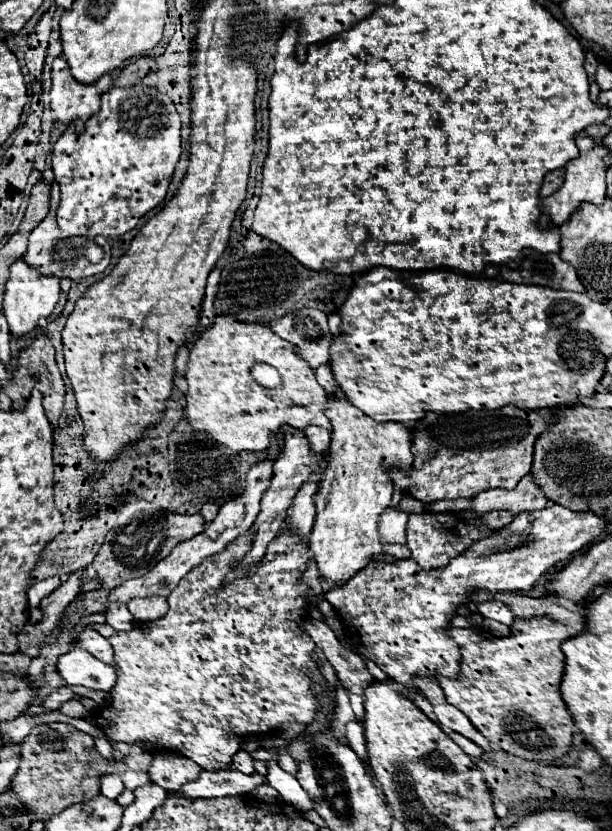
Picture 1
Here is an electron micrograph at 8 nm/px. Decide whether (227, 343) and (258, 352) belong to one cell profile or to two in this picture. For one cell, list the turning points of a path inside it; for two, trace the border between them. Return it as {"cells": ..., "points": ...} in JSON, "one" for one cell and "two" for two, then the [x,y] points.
{"cells":"one","points":[[243,347]]}

